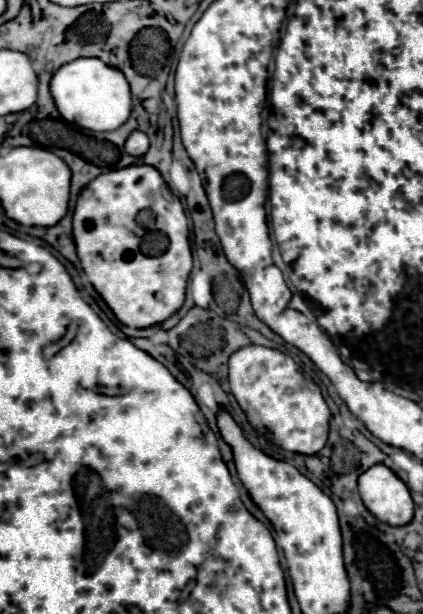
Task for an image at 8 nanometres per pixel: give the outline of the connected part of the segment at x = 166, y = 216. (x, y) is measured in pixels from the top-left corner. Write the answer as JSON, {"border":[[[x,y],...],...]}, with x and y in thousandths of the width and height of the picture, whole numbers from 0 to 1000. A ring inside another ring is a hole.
{"border":[[[319,267],[229,287],[206,306],[191,309],[173,349],[173,388],[210,459],[267,505],[277,521],[310,534],[348,534],[362,528],[381,528],[433,498],[442,453],[456,435],[442,381],[442,352],[423,322],[409,319],[409,313],[395,306],[381,283],[362,270],[343,267]],[[352,378],[362,378],[366,391],[362,401],[348,401],[352,407],[343,407],[338,388]]]}

